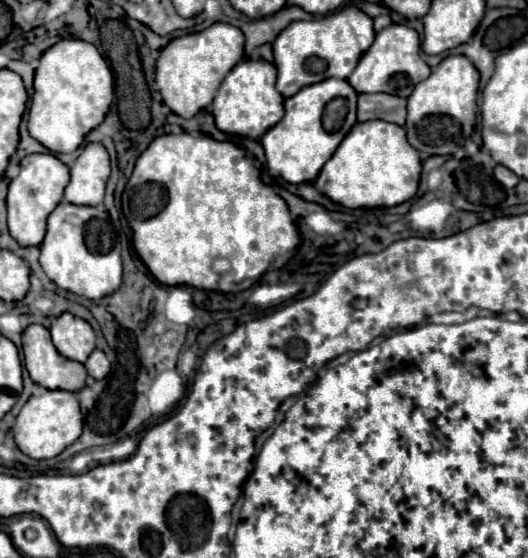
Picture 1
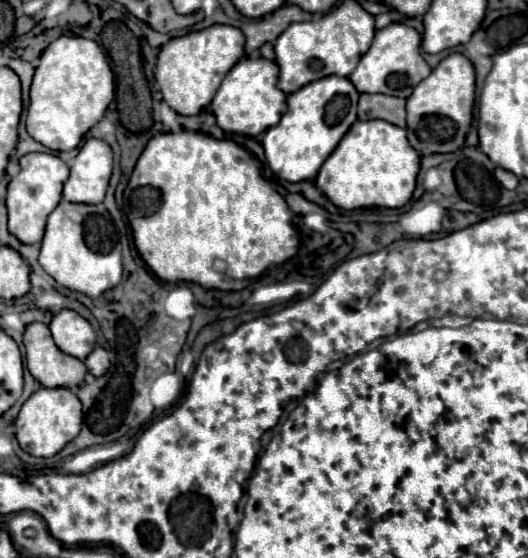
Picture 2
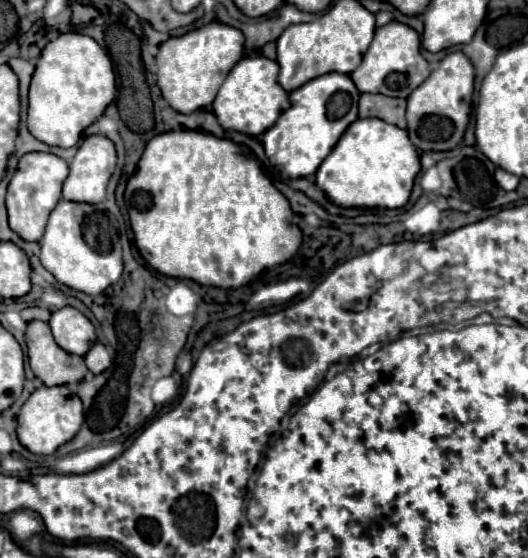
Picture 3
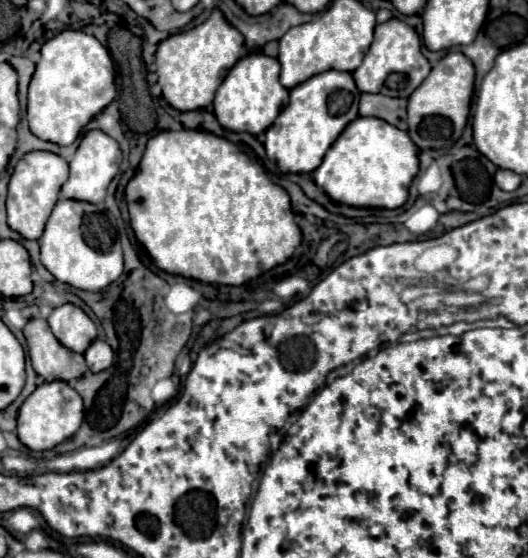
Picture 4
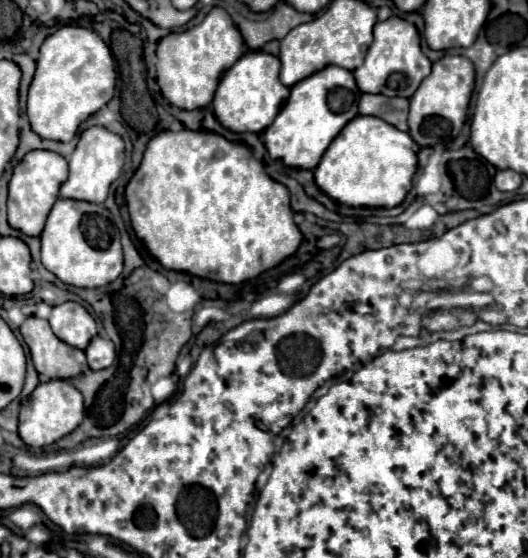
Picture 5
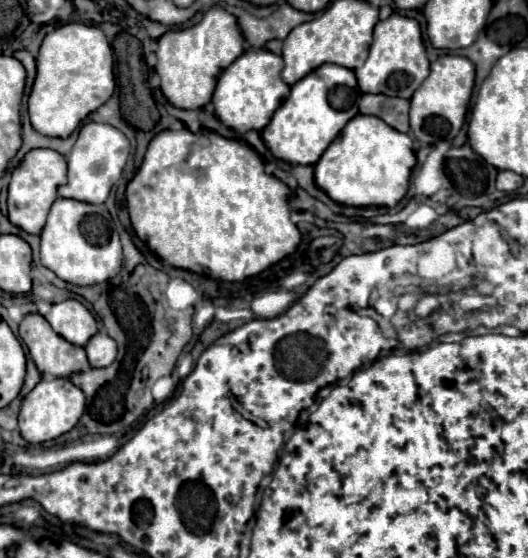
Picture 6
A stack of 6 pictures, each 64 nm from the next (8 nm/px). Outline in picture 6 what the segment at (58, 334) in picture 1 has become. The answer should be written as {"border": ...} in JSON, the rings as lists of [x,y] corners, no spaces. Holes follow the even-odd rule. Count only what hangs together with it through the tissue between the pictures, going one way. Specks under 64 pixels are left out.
{"border":[[[64,300],[54,304],[46,314],[46,320],[56,334],[78,346],[84,346],[98,332],[94,316],[78,300]]]}

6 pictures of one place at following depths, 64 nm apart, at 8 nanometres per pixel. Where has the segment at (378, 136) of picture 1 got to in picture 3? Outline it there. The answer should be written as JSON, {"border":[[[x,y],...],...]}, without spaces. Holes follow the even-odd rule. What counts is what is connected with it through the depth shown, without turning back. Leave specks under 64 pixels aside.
{"border":[[[358,118],[340,136],[332,152],[324,158],[316,170],[316,184],[328,194],[328,198],[344,208],[402,208],[412,192],[416,174],[420,172],[420,154],[408,140],[406,130],[396,128],[380,118]]]}

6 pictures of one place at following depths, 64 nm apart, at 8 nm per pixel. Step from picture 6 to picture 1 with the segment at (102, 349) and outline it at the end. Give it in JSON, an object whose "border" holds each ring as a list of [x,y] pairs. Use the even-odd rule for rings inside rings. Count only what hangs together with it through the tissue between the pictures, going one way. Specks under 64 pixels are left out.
{"border":[[[94,350],[90,354],[90,358],[84,362],[84,366],[86,366],[88,374],[92,378],[96,378],[96,380],[104,378],[110,372],[110,362],[108,362],[108,358],[106,358],[106,354],[102,350]]]}

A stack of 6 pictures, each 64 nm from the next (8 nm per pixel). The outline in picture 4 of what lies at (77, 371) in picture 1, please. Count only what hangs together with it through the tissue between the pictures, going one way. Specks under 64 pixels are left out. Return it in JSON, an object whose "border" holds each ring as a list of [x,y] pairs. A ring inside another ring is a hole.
{"border":[[[32,318],[26,322],[22,332],[26,336],[32,368],[46,382],[52,380],[68,382],[80,378],[88,370],[84,356],[64,348],[52,334],[46,320]]]}

